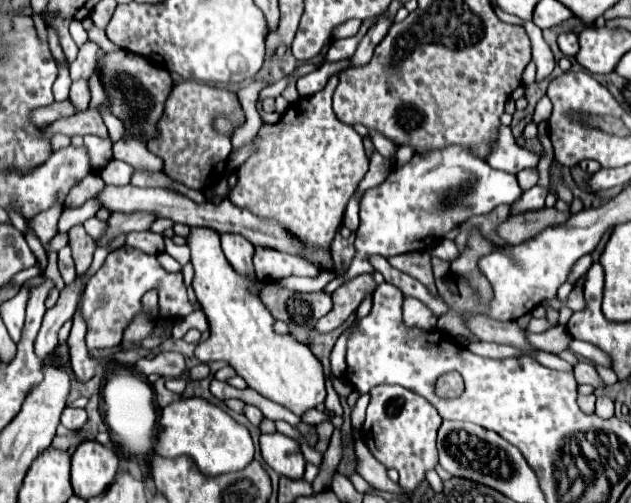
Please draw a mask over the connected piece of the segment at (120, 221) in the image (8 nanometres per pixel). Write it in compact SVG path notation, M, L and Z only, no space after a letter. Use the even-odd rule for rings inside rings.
M111 213L109 217L109 227L107 227L107 233L101 241L97 241L97 245L103 245L107 243L109 239L117 237L117 235L123 235L123 233L131 233L131 231L147 231L153 221L157 217L151 217L151 213Z

